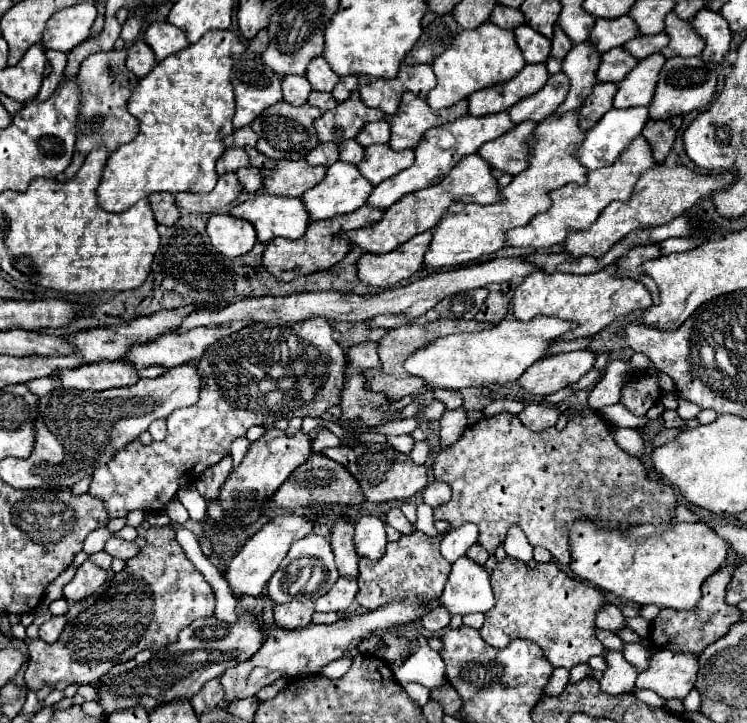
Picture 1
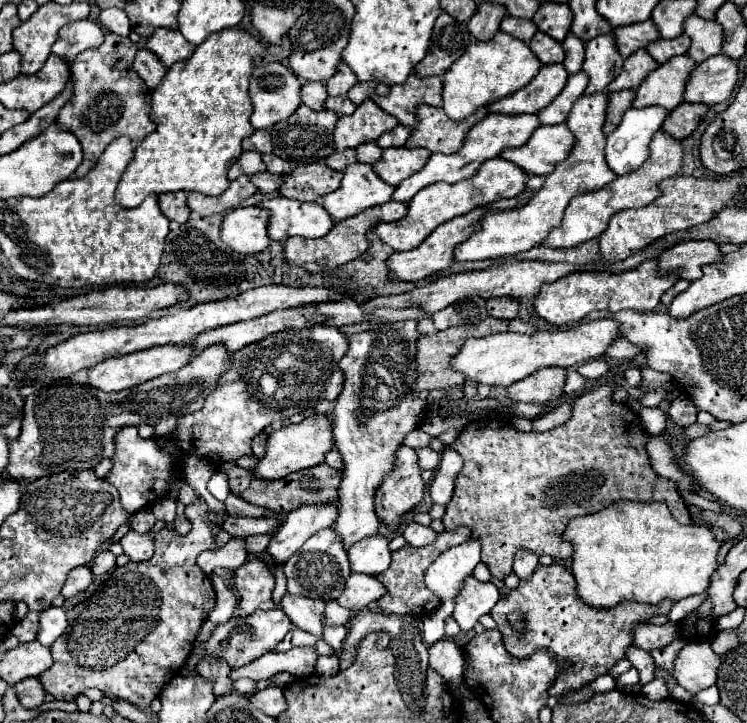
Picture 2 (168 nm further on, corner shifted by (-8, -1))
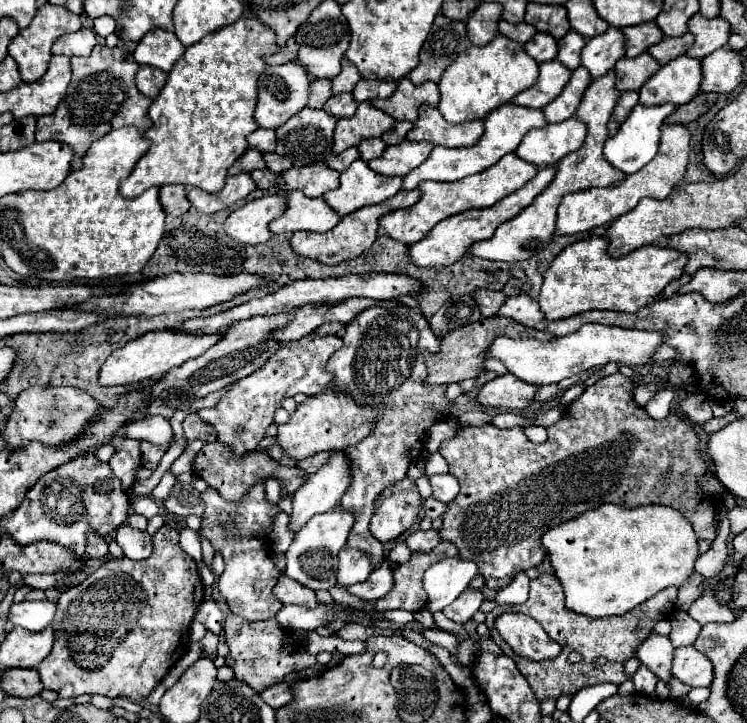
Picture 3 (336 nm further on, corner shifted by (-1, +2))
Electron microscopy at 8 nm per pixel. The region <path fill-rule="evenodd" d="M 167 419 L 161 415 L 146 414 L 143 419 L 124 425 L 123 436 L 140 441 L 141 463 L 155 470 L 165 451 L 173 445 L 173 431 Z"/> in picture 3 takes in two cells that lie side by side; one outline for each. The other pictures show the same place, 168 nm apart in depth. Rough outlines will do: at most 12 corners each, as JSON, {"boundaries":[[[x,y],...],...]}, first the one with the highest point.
{"boundaries":[[[146,414],[124,425],[123,436],[163,445],[173,438],[167,419]],[[173,440],[163,445],[140,442],[141,463],[155,470]]]}

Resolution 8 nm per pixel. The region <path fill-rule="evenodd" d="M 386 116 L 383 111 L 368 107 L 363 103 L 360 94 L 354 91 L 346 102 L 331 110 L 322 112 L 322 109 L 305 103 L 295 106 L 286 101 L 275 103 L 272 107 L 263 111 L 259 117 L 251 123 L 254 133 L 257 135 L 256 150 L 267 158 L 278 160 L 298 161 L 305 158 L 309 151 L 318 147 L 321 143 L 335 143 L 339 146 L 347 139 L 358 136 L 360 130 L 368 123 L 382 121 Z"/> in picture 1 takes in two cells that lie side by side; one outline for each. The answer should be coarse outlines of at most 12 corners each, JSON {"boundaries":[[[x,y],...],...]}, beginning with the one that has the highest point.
{"boundaries":[[[354,91],[314,121],[321,143],[340,146],[385,118]],[[275,103],[251,123],[256,150],[298,161],[320,145],[322,109]]]}

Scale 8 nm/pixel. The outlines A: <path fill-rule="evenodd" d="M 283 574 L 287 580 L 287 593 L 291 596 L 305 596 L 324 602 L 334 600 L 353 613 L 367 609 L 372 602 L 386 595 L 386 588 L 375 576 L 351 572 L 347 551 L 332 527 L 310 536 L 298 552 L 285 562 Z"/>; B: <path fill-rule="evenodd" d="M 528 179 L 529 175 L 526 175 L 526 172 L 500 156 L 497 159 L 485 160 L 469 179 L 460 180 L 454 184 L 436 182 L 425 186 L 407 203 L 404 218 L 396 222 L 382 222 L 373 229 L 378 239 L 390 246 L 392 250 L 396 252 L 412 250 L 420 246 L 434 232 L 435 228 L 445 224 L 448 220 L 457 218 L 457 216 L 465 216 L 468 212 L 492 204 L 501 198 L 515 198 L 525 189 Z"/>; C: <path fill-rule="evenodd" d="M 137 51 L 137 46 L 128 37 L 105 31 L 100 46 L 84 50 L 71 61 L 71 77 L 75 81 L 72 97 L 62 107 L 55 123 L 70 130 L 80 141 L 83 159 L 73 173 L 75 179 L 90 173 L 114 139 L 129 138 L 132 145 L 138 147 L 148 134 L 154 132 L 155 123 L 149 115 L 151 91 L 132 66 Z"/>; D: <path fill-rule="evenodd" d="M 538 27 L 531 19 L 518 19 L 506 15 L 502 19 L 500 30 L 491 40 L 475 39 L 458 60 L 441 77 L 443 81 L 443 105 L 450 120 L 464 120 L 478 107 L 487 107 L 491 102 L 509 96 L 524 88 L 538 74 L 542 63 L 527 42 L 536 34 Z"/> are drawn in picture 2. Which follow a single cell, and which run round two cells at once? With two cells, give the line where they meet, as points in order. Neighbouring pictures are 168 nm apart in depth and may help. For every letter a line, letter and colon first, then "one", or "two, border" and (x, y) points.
A: two, border (351, 572), (347, 576), (343, 590), (337, 597), (337, 600)
B: one
C: one
D: two, border (500, 30), (506, 31), (526, 43)

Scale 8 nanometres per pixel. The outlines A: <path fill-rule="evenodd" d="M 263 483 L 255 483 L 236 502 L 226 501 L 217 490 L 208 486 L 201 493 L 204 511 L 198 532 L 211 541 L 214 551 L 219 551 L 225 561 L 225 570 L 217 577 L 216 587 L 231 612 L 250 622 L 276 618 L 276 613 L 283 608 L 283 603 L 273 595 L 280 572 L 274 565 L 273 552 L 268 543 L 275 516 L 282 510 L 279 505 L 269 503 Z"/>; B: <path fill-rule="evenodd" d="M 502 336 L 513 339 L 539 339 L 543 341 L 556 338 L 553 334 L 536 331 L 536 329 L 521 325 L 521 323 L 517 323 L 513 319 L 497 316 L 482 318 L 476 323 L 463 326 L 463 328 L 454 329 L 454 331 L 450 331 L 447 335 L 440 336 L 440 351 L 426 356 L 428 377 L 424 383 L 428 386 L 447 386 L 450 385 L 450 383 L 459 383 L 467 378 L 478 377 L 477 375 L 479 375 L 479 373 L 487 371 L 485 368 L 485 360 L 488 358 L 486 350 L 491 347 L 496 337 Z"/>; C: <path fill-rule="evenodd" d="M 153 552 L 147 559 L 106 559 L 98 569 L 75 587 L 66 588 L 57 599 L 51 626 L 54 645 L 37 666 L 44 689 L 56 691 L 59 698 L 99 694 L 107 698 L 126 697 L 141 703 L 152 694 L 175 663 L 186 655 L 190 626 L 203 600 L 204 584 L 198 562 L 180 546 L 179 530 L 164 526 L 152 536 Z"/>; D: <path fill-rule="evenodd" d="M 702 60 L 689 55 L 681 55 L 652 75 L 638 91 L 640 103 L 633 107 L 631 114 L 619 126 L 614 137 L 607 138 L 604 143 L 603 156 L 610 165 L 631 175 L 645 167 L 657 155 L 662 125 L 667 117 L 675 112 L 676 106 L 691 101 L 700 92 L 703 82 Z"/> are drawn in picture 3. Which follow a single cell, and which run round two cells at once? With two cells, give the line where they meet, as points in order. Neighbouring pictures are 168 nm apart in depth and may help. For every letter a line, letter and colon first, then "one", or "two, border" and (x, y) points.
A: one
B: one
C: one
D: two, border (640, 102), (643, 104), (663, 104), (669, 102), (676, 105)

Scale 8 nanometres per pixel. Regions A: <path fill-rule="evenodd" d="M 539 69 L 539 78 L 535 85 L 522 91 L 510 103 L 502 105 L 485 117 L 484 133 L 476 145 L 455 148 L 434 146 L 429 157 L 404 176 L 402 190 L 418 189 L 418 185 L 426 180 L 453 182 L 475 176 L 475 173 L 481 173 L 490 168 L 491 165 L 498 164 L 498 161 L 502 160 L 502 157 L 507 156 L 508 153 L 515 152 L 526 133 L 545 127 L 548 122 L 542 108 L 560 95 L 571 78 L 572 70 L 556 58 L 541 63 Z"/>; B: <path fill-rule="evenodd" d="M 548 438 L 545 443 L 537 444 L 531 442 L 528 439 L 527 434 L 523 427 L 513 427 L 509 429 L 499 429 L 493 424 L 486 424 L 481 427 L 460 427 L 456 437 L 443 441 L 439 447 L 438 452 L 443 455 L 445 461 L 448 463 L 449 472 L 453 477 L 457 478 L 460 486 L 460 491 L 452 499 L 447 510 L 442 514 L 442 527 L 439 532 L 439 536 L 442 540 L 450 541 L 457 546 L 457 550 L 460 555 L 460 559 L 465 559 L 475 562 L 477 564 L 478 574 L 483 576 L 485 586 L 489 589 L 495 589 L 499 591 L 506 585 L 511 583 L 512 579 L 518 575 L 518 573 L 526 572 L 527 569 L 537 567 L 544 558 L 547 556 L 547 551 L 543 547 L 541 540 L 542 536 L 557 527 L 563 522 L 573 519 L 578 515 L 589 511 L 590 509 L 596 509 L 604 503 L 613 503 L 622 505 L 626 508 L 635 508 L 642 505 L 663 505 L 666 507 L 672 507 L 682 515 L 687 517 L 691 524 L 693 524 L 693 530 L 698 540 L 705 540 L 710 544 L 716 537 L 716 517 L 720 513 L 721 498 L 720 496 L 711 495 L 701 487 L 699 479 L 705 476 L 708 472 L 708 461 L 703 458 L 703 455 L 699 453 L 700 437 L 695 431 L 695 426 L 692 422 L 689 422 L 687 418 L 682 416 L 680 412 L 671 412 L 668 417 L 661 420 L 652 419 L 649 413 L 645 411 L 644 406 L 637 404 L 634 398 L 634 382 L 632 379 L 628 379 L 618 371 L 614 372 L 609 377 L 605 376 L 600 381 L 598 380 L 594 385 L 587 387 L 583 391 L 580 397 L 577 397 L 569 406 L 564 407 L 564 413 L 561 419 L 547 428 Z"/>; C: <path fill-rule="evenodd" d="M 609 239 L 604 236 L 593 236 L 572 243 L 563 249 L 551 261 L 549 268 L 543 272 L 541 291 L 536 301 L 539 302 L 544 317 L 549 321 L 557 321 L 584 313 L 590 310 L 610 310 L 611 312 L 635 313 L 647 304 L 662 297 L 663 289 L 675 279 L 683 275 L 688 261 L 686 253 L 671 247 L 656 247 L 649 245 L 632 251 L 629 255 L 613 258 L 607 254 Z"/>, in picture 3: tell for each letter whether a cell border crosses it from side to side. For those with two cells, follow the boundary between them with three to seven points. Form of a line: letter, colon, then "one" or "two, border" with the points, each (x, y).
A: two, border (510, 103), (514, 102), (521, 106), (541, 109)
B: one
C: one

